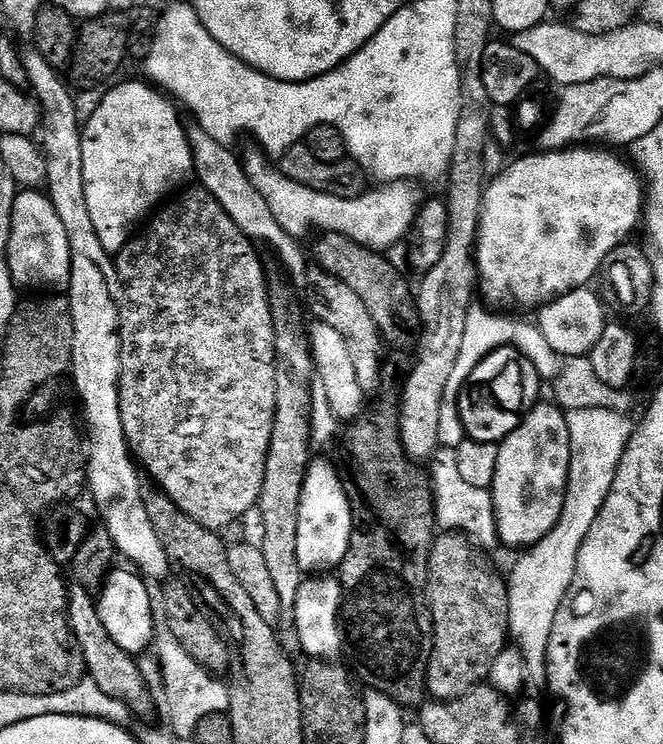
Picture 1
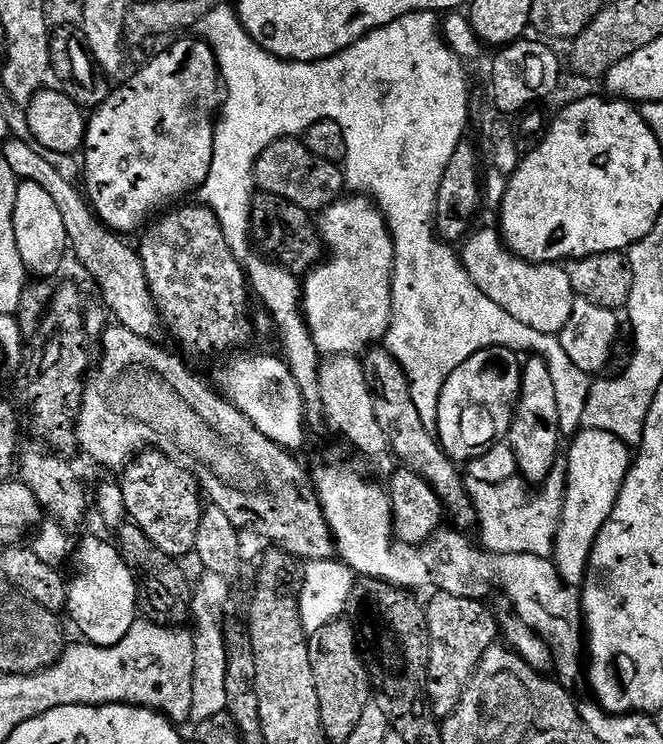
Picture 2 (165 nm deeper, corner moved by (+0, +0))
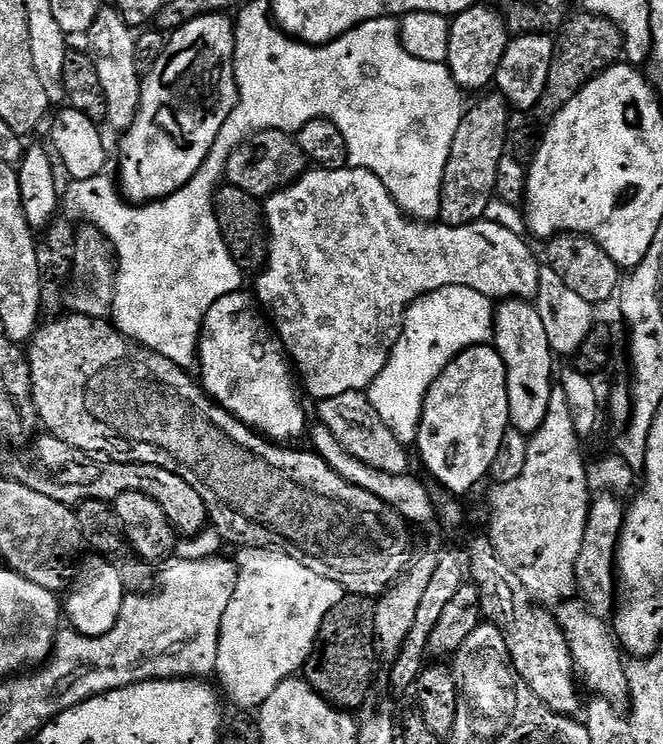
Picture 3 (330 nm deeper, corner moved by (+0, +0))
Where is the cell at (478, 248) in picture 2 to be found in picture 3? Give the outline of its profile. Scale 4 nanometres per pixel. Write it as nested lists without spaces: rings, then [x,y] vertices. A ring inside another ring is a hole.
[[[316,166],[311,170],[297,176],[295,180],[284,185],[283,188],[276,189],[263,201],[262,220],[266,228],[268,224],[268,261],[265,262],[264,269],[261,270],[260,277],[256,280],[254,296],[262,305],[263,311],[270,317],[271,327],[274,329],[303,391],[305,388],[313,396],[313,401],[319,402],[346,392],[364,392],[370,387],[374,378],[378,378],[378,374],[384,369],[385,361],[388,360],[390,337],[399,329],[404,319],[404,309],[413,300],[417,300],[427,292],[433,292],[438,288],[469,288],[470,290],[478,290],[478,294],[482,294],[493,302],[503,302],[513,298],[528,300],[535,297],[542,264],[541,261],[536,261],[535,254],[528,249],[527,242],[523,240],[525,237],[521,233],[506,230],[506,226],[498,226],[486,218],[462,226],[450,226],[439,222],[421,222],[415,218],[409,218],[401,212],[392,195],[386,190],[386,186],[382,186],[379,178],[364,168]]]

